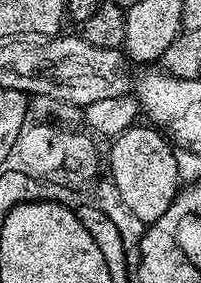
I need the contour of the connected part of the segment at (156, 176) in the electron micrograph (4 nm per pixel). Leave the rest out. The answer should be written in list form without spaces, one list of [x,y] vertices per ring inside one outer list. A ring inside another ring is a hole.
[[[135,126],[113,137],[109,150],[110,173],[120,198],[124,198],[124,206],[149,226],[172,206],[180,191],[180,177],[171,141],[161,131],[145,127]]]

